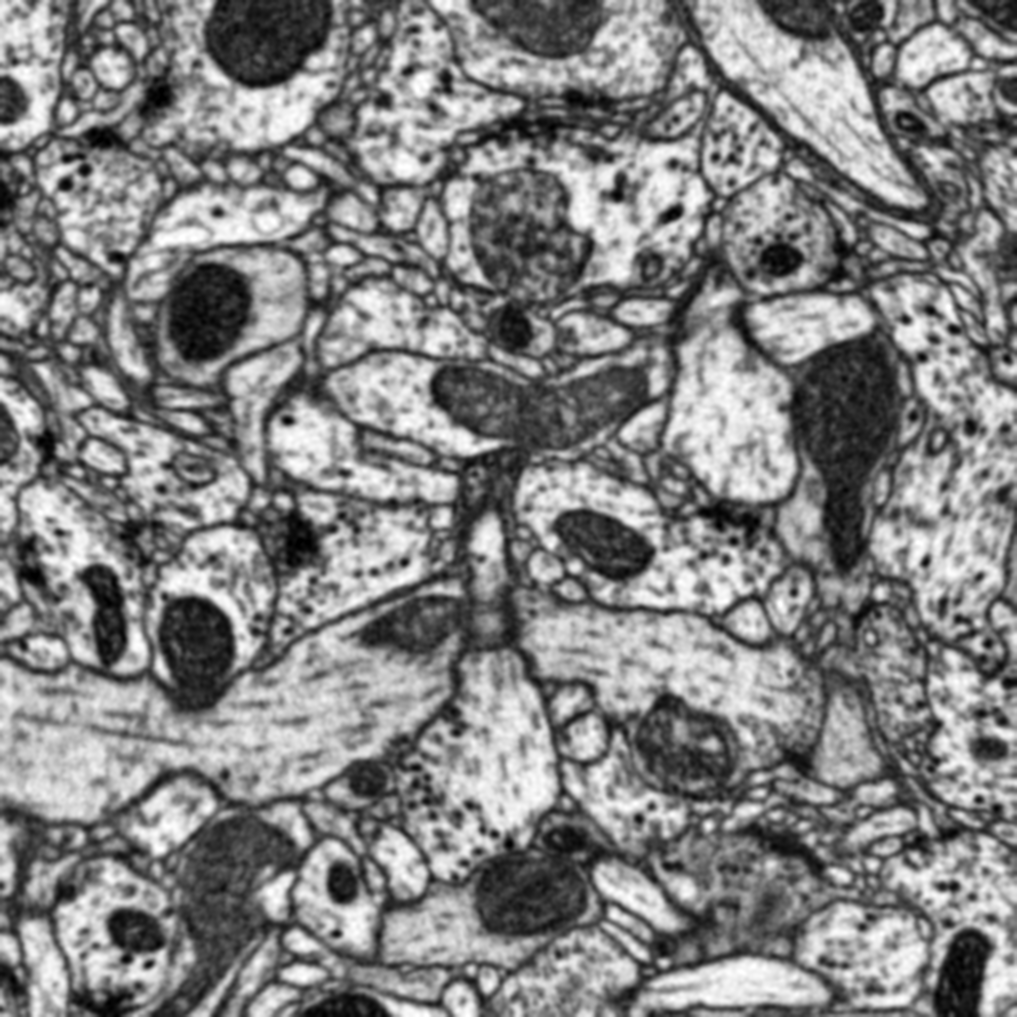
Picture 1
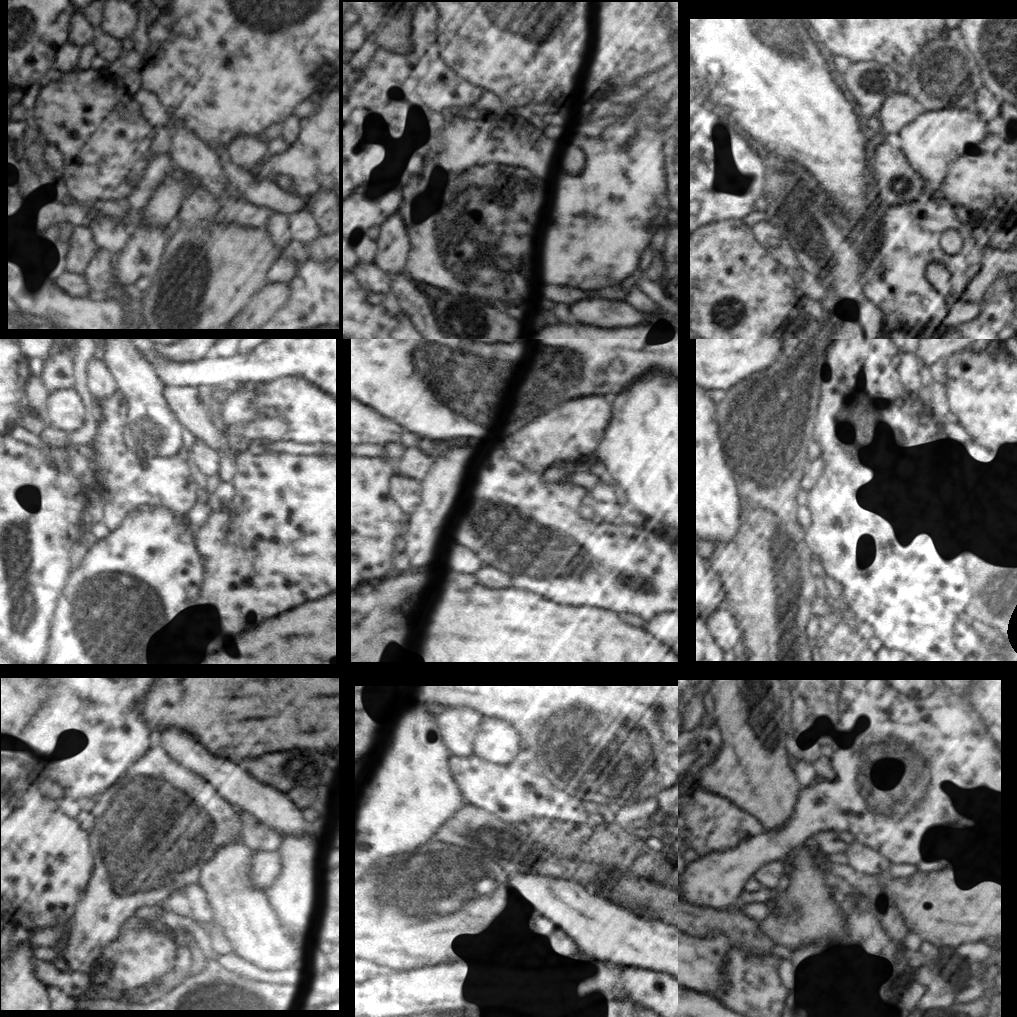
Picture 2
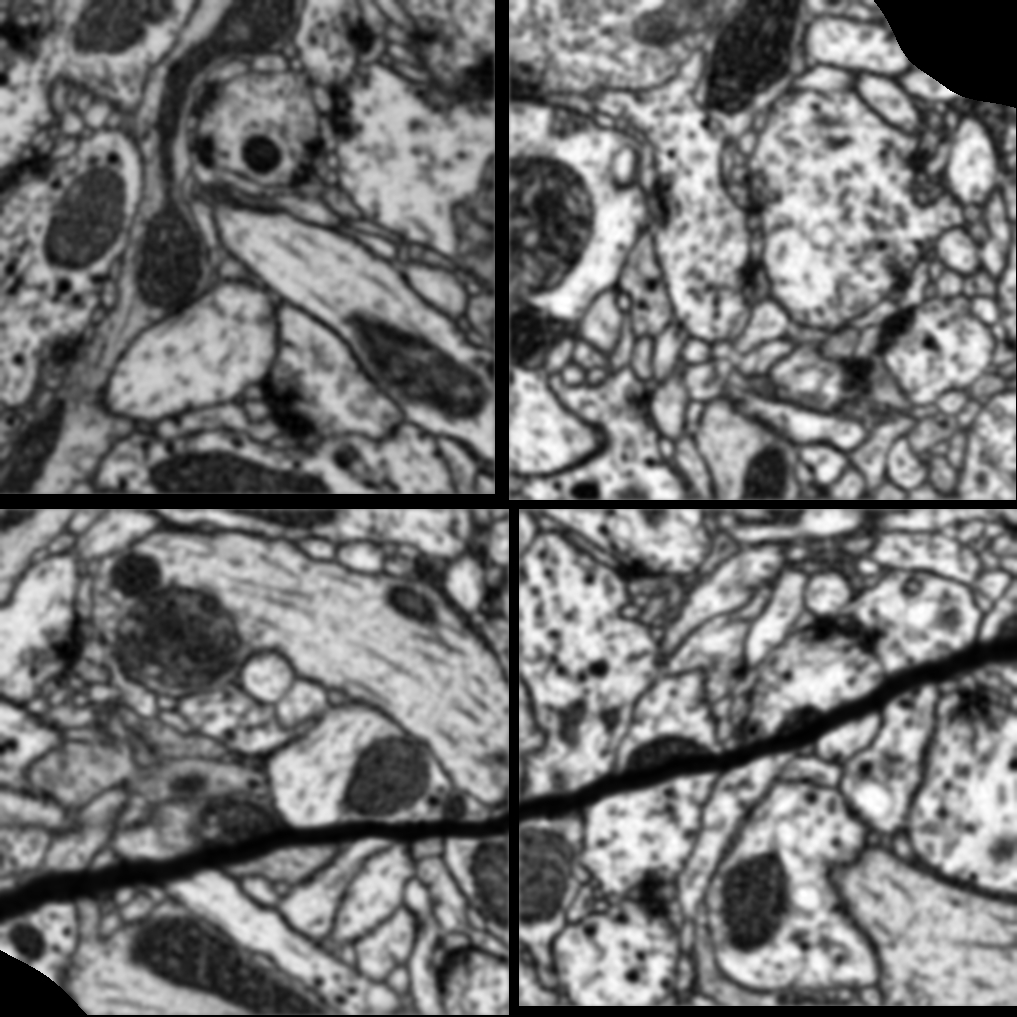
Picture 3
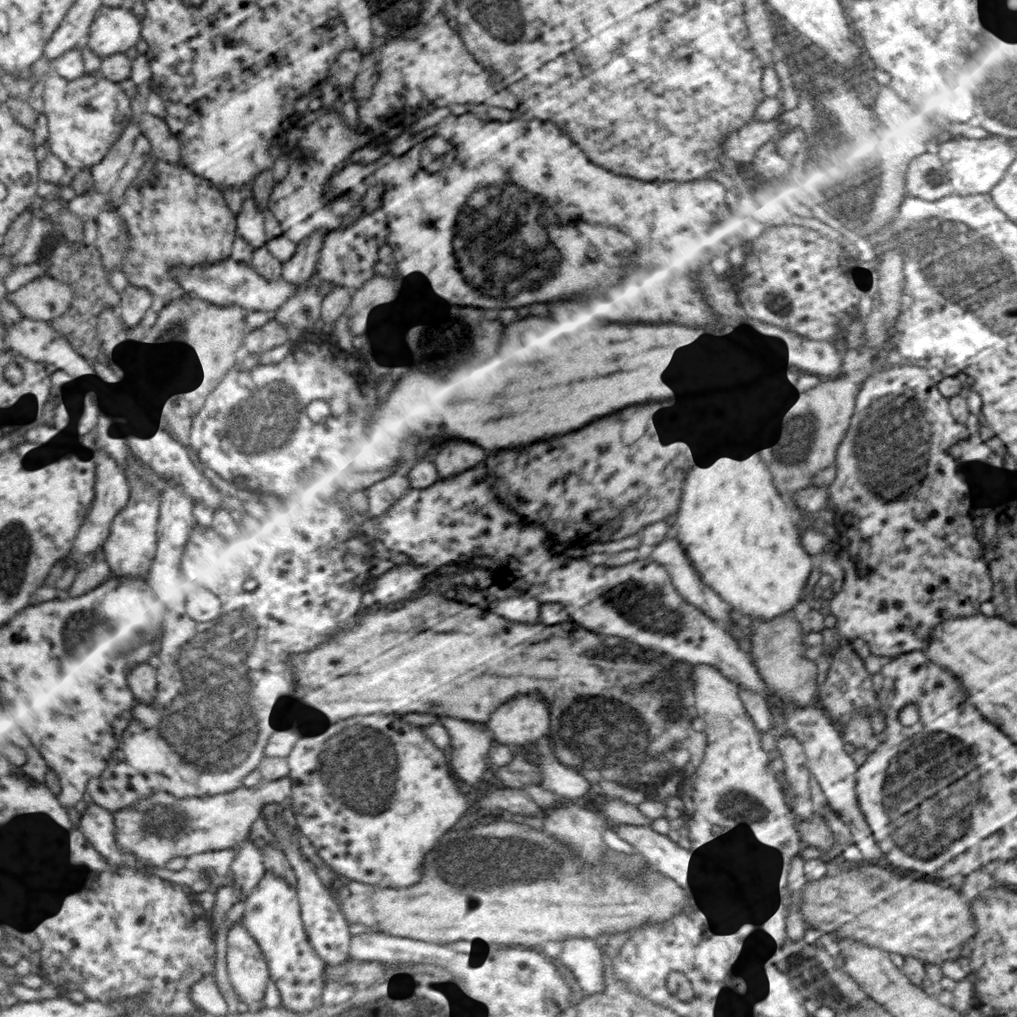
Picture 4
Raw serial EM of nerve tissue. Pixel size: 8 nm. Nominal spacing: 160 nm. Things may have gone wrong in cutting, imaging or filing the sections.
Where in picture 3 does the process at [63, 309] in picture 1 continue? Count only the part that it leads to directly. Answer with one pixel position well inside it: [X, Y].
[868, 458]

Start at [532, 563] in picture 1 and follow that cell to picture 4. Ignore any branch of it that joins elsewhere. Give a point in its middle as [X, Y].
[512, 605]

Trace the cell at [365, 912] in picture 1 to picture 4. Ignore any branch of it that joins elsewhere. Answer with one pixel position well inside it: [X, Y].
[247, 971]

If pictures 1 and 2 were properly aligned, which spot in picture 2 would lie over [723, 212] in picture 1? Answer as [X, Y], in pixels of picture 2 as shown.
[668, 222]

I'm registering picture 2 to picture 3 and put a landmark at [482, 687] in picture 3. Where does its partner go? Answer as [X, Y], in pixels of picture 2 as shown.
[361, 635]

